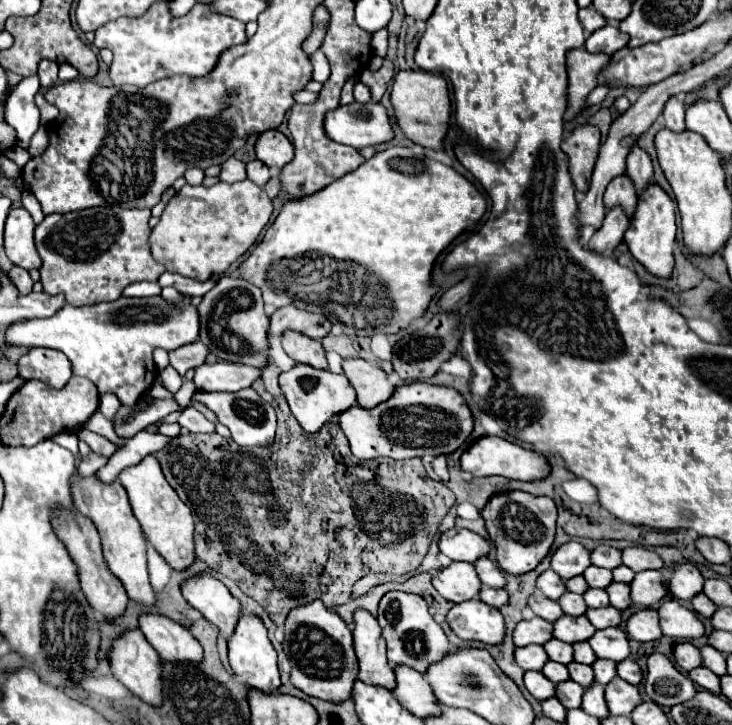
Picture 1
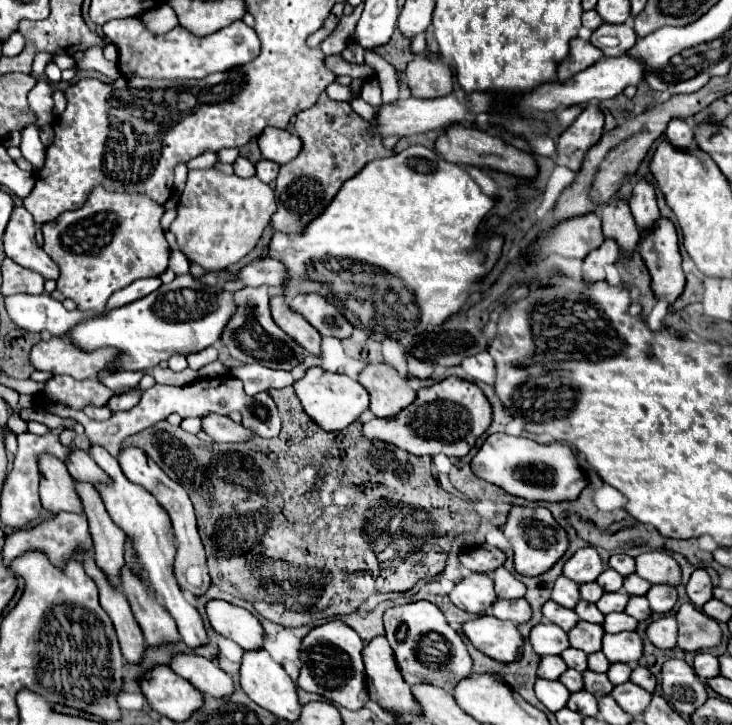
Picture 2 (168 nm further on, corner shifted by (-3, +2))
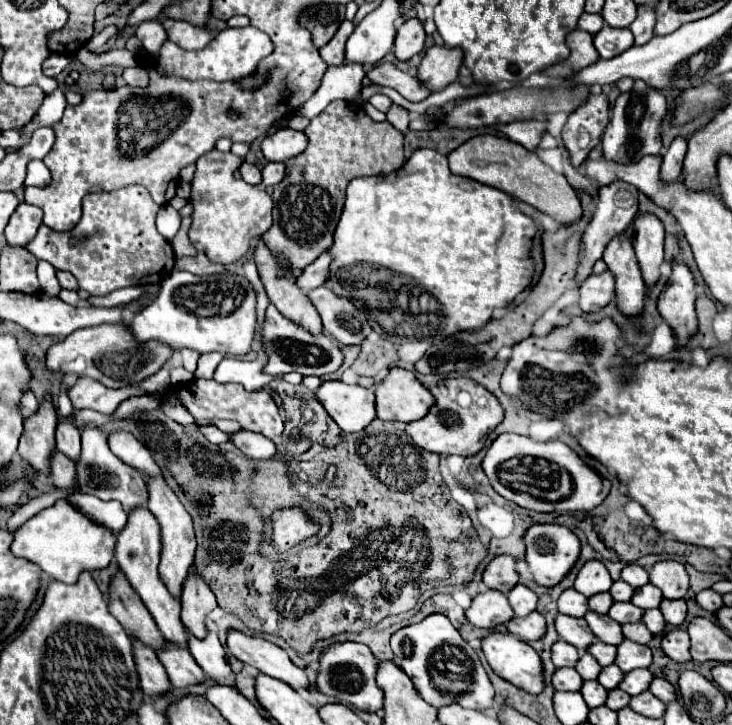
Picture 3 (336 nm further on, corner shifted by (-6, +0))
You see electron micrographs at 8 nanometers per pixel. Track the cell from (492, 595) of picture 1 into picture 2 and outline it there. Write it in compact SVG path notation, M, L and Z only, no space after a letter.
M525 598L497 600L485 612L495 616L495 618L501 618L501 620L511 620L513 624L523 624L523 622L527 622L531 618L531 606L527 604Z

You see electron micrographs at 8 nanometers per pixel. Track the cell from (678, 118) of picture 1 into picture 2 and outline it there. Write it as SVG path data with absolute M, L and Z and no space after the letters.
M675 118L675 120L669 122L665 136L667 136L667 138L673 142L673 146L677 146L677 148L687 148L687 146L693 142L693 132L691 132L691 128L687 126L687 122L681 120L681 118Z

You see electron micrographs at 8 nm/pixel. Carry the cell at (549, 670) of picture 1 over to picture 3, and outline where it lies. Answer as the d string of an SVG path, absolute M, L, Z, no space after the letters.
M594 680L594 682L584 682L580 694L584 696L584 700L586 700L586 704L588 704L590 708L604 706L604 704L606 704L606 696L608 696L606 688L602 688L596 680Z

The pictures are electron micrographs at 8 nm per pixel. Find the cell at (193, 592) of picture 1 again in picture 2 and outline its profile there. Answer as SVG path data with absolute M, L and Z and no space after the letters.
M209 600L205 604L205 610L211 626L219 634L237 642L243 650L263 646L263 628L249 610L227 600Z

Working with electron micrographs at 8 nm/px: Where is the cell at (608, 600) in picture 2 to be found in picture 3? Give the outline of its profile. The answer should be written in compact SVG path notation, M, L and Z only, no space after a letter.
M616 602L610 608L608 616L612 620L616 620L618 624L632 624L632 622L640 622L642 620L644 610L638 608L638 606L634 606L634 604L630 604L630 602Z

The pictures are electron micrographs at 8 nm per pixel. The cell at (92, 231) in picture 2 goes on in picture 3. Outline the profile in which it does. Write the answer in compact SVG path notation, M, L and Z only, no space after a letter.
M142 186L86 194L82 218L70 232L54 232L42 224L34 240L26 244L26 250L38 260L50 262L56 270L72 272L78 278L80 290L92 296L106 296L124 286L158 284L174 270L172 246L154 224L158 208Z

